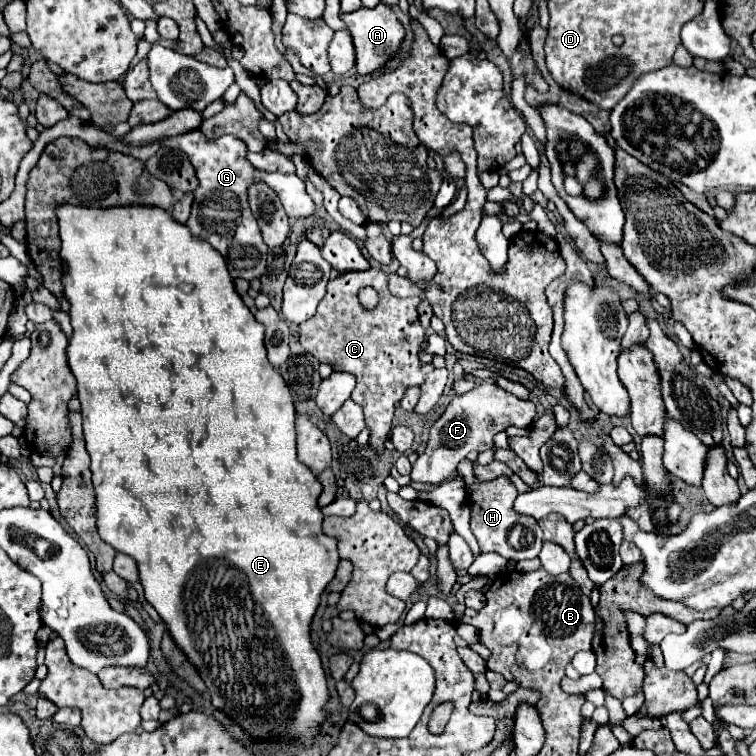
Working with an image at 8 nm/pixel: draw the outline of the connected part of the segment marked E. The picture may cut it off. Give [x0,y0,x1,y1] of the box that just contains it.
[56,204,340,746]

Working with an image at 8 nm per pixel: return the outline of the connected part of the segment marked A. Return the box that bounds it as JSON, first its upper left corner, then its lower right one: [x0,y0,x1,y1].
[342,4,404,76]

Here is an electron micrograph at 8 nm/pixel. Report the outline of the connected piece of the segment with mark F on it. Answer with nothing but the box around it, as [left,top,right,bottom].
[410,382,538,486]

